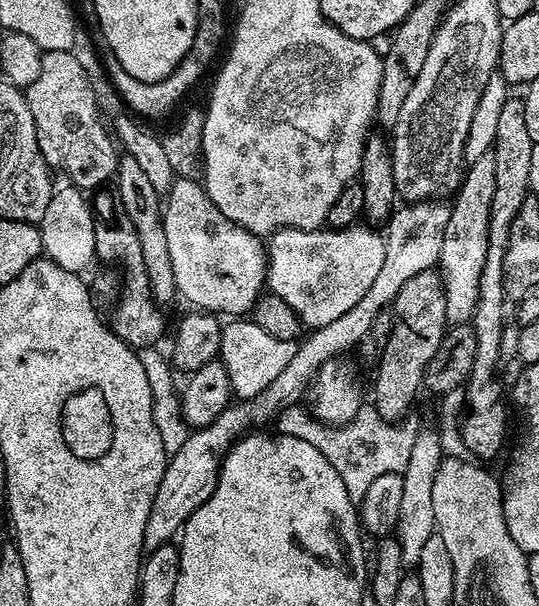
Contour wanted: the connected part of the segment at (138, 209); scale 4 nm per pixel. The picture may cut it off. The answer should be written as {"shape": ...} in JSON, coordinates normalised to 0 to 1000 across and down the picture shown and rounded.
{"shape":[[[226,256],[217,267],[213,292],[213,322],[221,332],[223,348],[232,350],[230,361],[254,383],[258,406],[265,413],[265,439],[273,446],[273,459],[280,472],[284,493],[293,498],[314,495],[330,487],[325,472],[325,444],[317,441],[317,419],[310,414],[310,386],[302,380],[302,323],[280,307],[273,285],[258,276],[250,261]]]}

